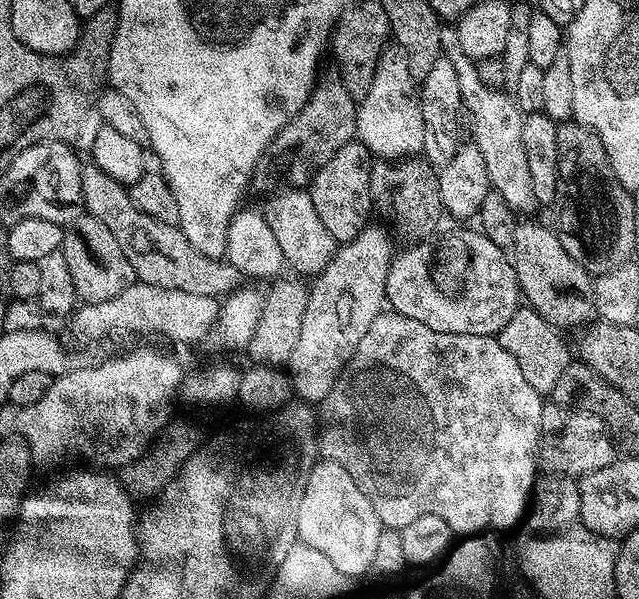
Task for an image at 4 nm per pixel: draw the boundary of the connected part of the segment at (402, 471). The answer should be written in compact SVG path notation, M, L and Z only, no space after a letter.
M383 312L367 328L363 340L359 340L359 348L351 356L344 372L337 377L337 383L319 406L319 454L322 459L343 464L347 472L351 472L351 480L359 484L361 491L371 500L375 512L379 516L382 527L387 530L402 530L407 524L419 520L419 516L440 516L451 524L454 535L481 536L489 530L509 530L517 521L524 519L529 505L529 493L533 483L539 477L537 461L537 445L541 435L541 417L543 416L543 395L535 392L531 384L523 376L519 364L515 364L515 356L498 344L496 337L484 334L452 334L451 332L435 332L435 328L427 328L427 324L419 324L419 320L411 320L403 312L389 314Z

